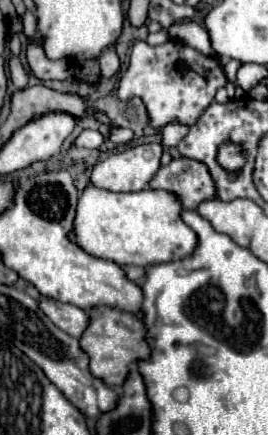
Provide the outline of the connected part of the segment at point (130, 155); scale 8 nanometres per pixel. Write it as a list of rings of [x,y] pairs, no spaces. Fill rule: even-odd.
[[[143,143],[119,153],[111,153],[93,167],[91,183],[107,191],[141,191],[159,171],[163,147]]]

